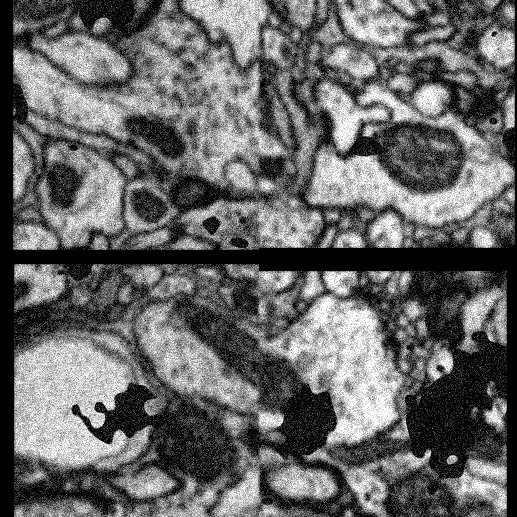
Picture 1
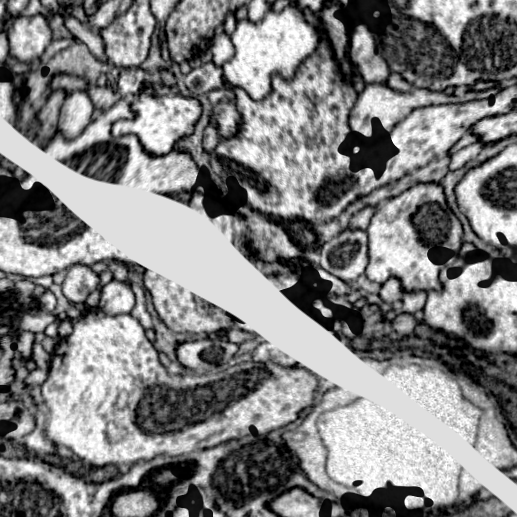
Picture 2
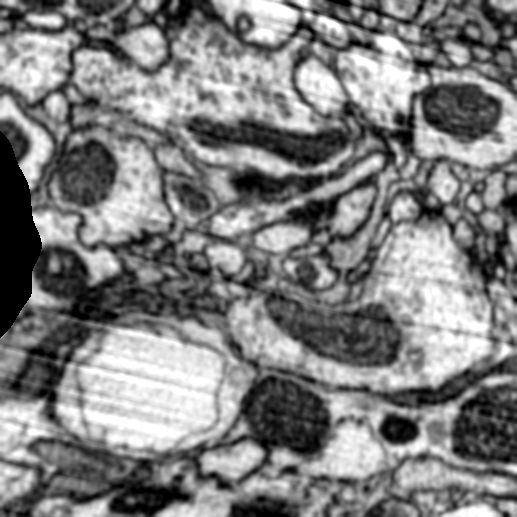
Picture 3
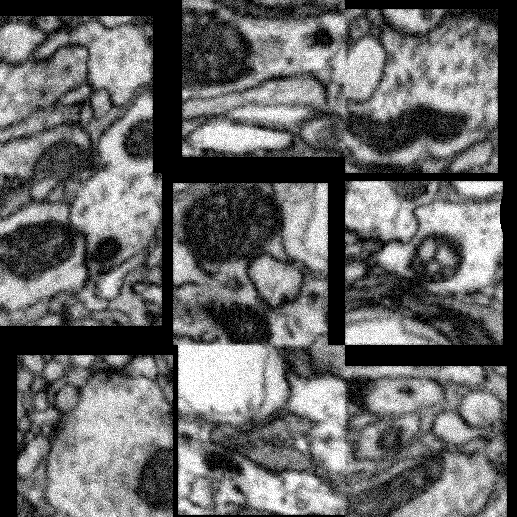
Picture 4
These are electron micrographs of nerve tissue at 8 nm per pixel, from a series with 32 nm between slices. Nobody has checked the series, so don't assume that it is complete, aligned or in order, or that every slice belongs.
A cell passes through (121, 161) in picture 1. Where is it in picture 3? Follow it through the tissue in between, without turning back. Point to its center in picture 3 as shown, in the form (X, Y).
(168, 158)

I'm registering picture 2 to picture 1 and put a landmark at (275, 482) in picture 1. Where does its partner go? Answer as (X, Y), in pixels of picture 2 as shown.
(157, 501)

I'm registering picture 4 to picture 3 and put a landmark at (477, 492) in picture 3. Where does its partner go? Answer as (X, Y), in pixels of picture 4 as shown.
(221, 114)

